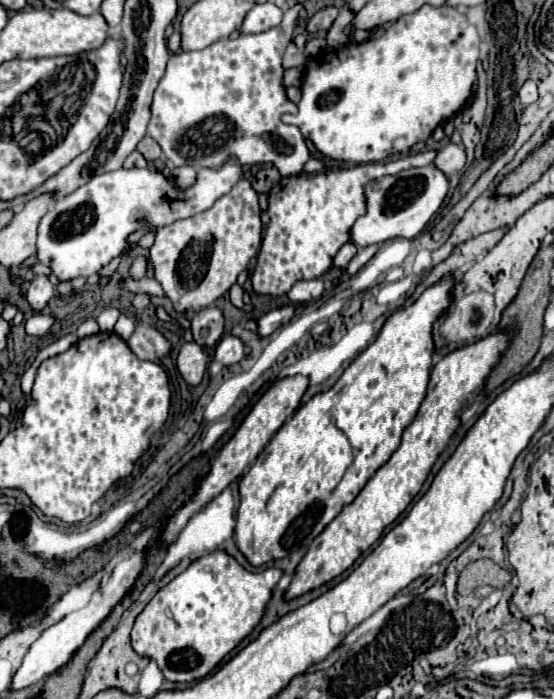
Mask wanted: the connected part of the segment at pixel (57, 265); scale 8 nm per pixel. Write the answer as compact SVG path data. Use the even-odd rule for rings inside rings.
M233 160L221 166L221 170L197 170L197 182L187 190L175 188L171 178L149 168L119 168L99 174L75 192L59 198L53 210L45 214L39 224L37 258L51 268L57 280L75 280L79 276L89 278L125 250L129 234L147 226L161 228L179 218L209 210L217 198L227 194L233 184L239 182L241 176L241 166ZM135 210L143 210L145 218L137 220Z

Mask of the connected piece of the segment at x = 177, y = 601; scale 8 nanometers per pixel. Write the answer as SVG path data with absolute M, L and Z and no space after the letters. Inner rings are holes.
M219 550L201 556L163 586L135 618L133 650L153 658L171 682L205 678L261 622L281 576L279 568L249 572L233 556Z

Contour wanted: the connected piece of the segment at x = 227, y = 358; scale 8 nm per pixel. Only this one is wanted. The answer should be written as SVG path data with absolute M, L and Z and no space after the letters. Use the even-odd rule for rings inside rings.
M223 336L215 348L215 356L213 360L219 362L221 366L231 366L231 364L237 364L245 358L245 350L243 350L243 344L239 338L235 336Z

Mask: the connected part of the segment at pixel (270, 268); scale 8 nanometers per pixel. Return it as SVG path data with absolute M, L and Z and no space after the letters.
M419 152L419 154L409 154L405 158L399 158L395 162L387 162L387 164L359 164L347 170L331 170L331 172L319 172L315 176L289 176L289 178L281 178L269 192L269 226L263 238L263 250L259 252L257 258L257 266L253 272L253 288L259 294L267 294L267 296L279 296L279 294L287 294L291 290L291 286L303 278L317 278L323 272L331 270L331 262L333 262L333 254L337 254L337 250L345 244L345 234L349 234L349 226L353 226L353 222L365 212L365 194L363 194L363 186L375 178L381 178L385 174L397 174L405 168L419 168L419 166L427 166L433 162L433 154L435 152Z

